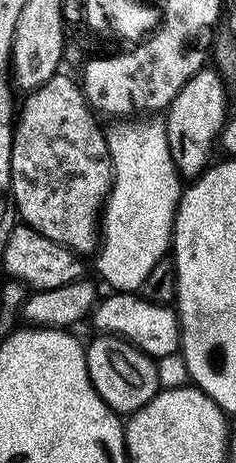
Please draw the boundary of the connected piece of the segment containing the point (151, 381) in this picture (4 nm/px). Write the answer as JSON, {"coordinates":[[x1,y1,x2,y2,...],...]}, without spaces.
{"coordinates":[[96,336,92,343,87,343,86,357,88,359,88,375,92,386,98,392,98,396,111,410,120,416,131,416,137,410,141,410,154,395,161,389,162,383,157,370,157,363,133,346,129,341,117,336]]}

